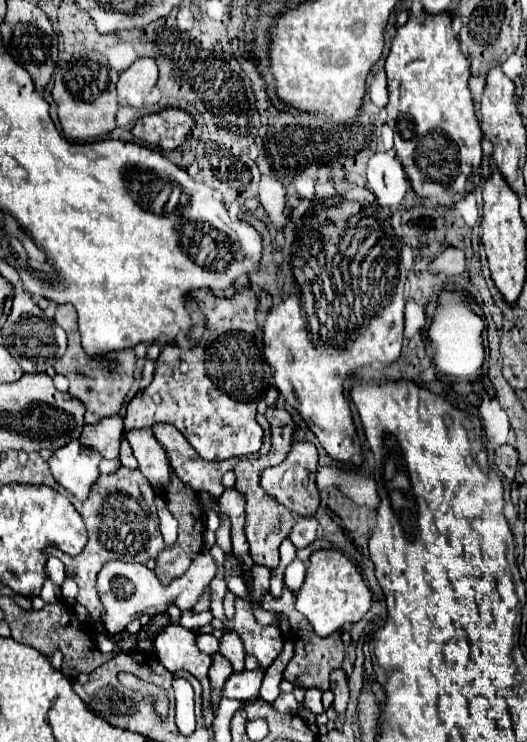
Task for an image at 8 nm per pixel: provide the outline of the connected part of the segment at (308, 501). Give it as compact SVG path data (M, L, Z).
M294 440L284 462L262 470L260 486L266 490L268 496L276 498L276 502L286 506L290 512L294 512L298 516L314 516L320 506L320 496L318 496L318 488L316 488L316 468L318 468L316 446L310 442Z

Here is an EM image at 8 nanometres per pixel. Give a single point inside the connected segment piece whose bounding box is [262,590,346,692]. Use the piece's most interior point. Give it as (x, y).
(314, 658)

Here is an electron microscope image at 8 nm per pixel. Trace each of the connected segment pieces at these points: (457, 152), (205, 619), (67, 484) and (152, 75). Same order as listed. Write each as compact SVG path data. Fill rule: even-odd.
M446 12L438 16L410 16L404 26L396 28L396 36L386 58L386 78L390 94L386 124L394 132L394 150L406 170L412 190L428 202L436 202L446 208L456 206L468 192L474 190L474 176L482 164L482 130L468 90L468 60L460 52L458 38L452 32L452 18Z
M188 610L182 613L179 625L191 630L192 627L201 627L209 624L212 620L213 616L209 611L192 613L191 610Z
M74 440L68 446L58 448L48 460L48 466L54 478L68 492L72 492L78 500L86 500L100 476L100 470L98 470L100 460L102 456L96 450L82 448L80 442Z
M152 58L136 60L118 80L118 102L120 106L142 108L144 96L150 94L158 80L158 68Z

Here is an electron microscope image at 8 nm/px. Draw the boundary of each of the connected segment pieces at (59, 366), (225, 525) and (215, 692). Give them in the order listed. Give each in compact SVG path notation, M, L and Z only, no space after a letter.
M66 304L56 306L54 322L58 326L62 326L64 332L68 334L68 350L56 362L54 370L56 370L56 374L64 374L70 380L70 390L68 392L84 402L84 406L86 406L86 424L98 424L102 418L114 416L122 408L124 398L126 398L128 390L132 388L132 380L134 380L132 372L134 372L134 364L136 364L134 350L120 350L116 354L106 354L102 358L88 358L86 352L82 350L82 344L80 344L74 306L66 306Z
M223 512L218 513L220 519L220 525L216 535L216 544L222 548L225 554L230 554L232 552L232 542L231 542L231 520Z
M216 652L216 654L212 656L212 666L210 666L210 670L208 670L210 688L212 688L212 692L210 692L212 704L220 704L220 698L222 698L220 692L222 692L222 686L224 686L224 682L226 682L226 678L228 678L230 672L232 672L230 660L228 660L226 656L222 656L220 652Z

